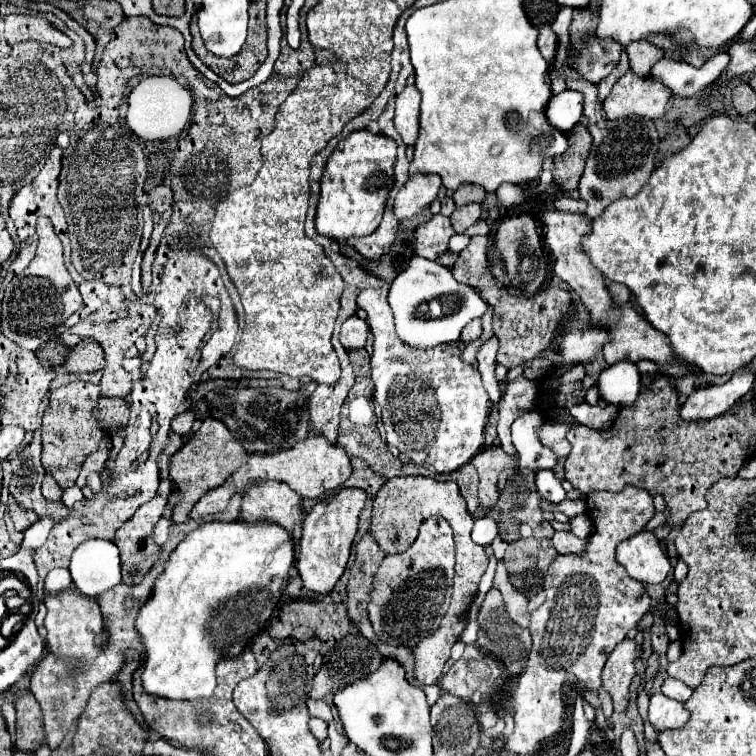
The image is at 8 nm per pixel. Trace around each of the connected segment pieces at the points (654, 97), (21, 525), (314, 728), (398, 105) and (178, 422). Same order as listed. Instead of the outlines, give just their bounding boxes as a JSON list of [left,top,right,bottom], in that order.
[[603,72,671,120],[9,502,39,532],[309,718,327,742],[395,86,421,146],[171,408,195,436]]

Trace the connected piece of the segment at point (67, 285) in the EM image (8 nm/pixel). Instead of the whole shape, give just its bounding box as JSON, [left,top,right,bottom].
[1,218,81,350]

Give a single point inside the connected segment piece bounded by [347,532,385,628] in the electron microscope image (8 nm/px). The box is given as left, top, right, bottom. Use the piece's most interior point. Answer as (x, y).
(368, 556)

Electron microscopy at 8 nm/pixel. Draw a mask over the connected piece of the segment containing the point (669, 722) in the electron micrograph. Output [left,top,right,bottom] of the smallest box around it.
[649,694,689,730]

